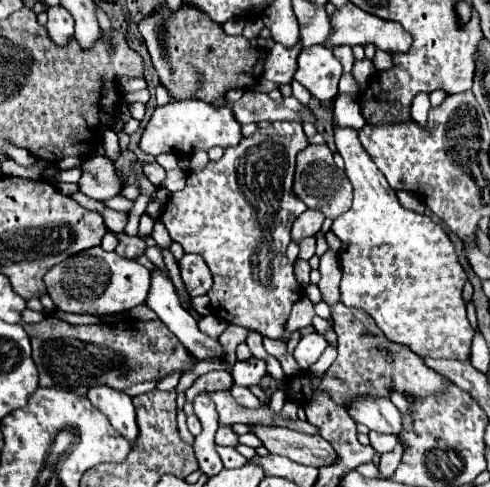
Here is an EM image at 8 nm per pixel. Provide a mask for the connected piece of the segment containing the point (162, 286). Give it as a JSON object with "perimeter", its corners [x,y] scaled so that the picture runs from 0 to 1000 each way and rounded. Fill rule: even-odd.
{"perimeter":[[[314,548],[310,552],[310,577],[306,577],[306,602],[302,602],[302,614],[298,614],[298,626],[322,647],[322,655],[347,676],[359,684],[359,692],[376,704],[376,713],[384,713],[384,721],[392,721],[392,729],[400,729],[400,741],[416,741],[424,733],[453,733],[457,729],[457,717],[449,713],[449,704],[424,688],[416,688],[396,651],[371,630],[363,606],[359,606],[359,593],[351,585],[351,573],[327,552],[327,548]]]}

